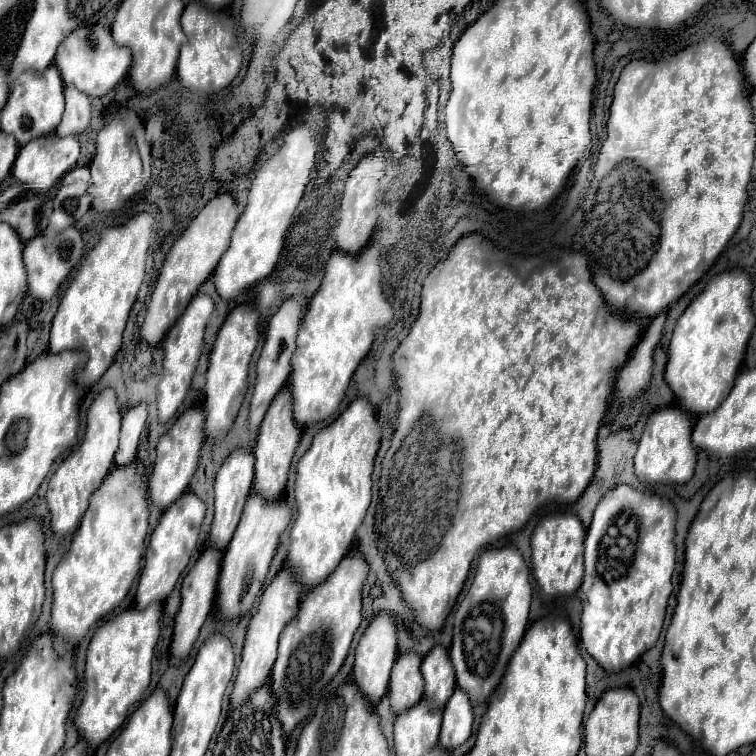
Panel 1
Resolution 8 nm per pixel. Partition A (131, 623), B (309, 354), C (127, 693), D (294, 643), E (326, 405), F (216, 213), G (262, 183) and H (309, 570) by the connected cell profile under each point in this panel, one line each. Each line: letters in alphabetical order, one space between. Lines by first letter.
A C
B E
D
F
G
H

